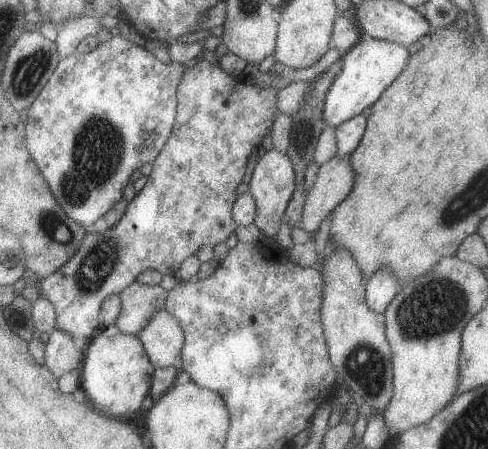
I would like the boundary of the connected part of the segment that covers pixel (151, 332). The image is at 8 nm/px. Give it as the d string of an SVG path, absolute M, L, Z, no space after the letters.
M165 308L157 309L148 320L148 323L136 334L145 347L147 356L154 364L154 368L167 368L175 364L175 358L182 352L184 345L184 330L181 323Z

